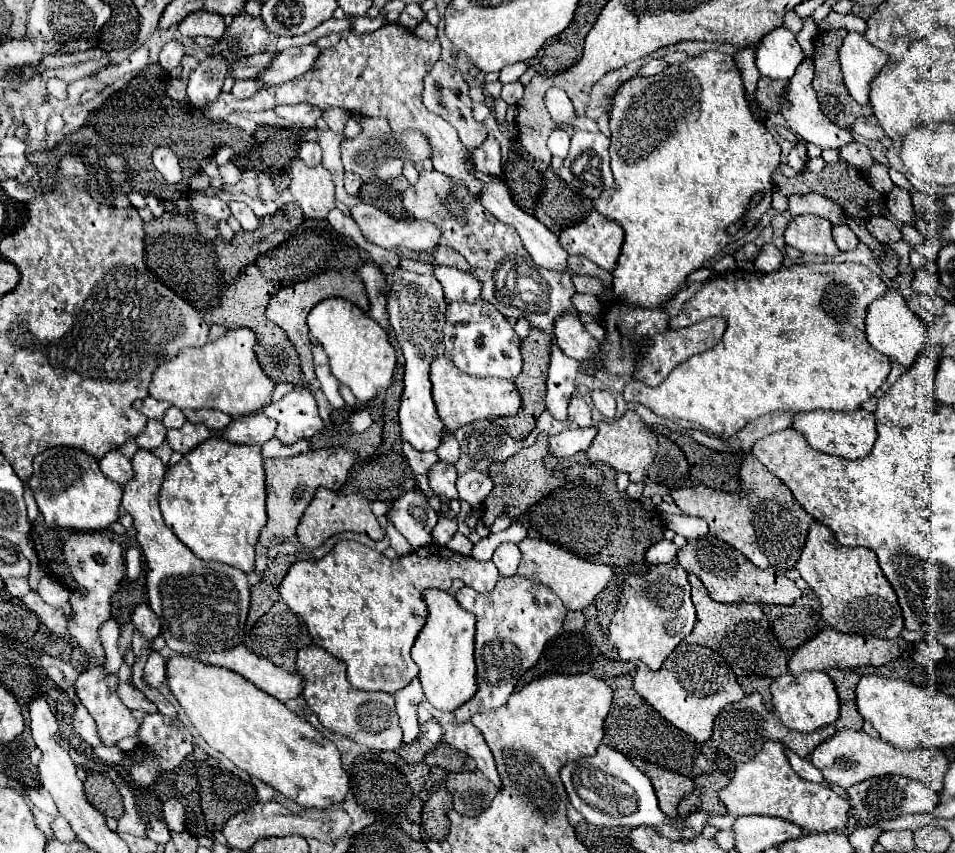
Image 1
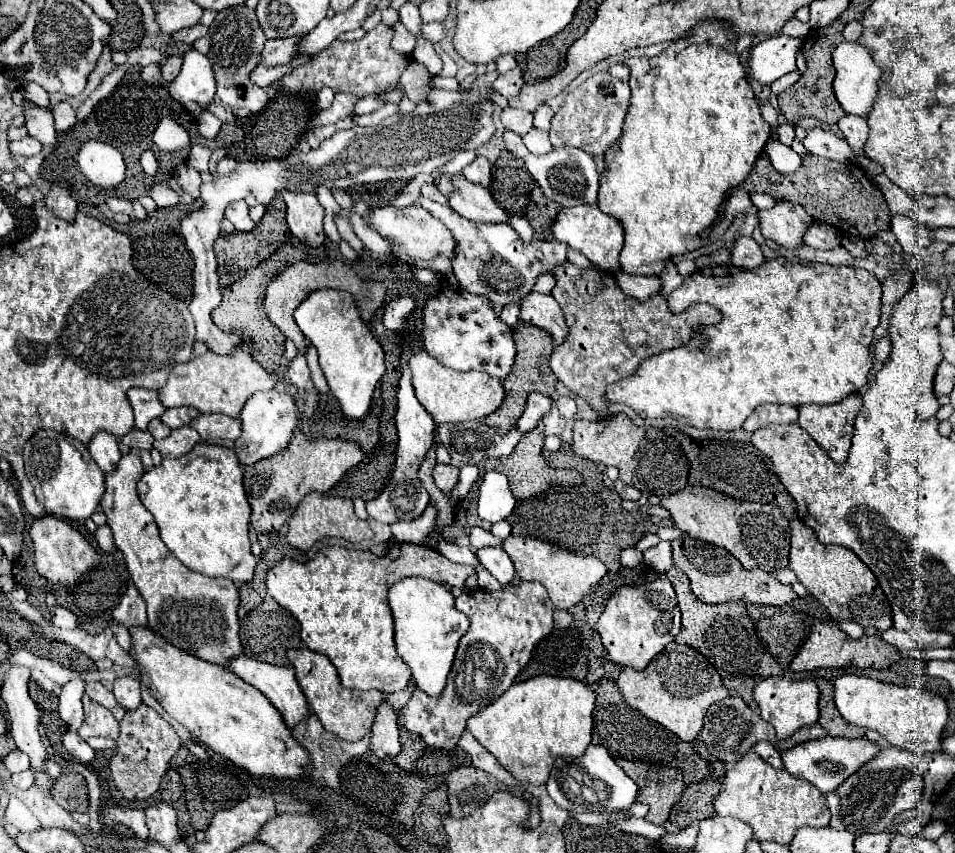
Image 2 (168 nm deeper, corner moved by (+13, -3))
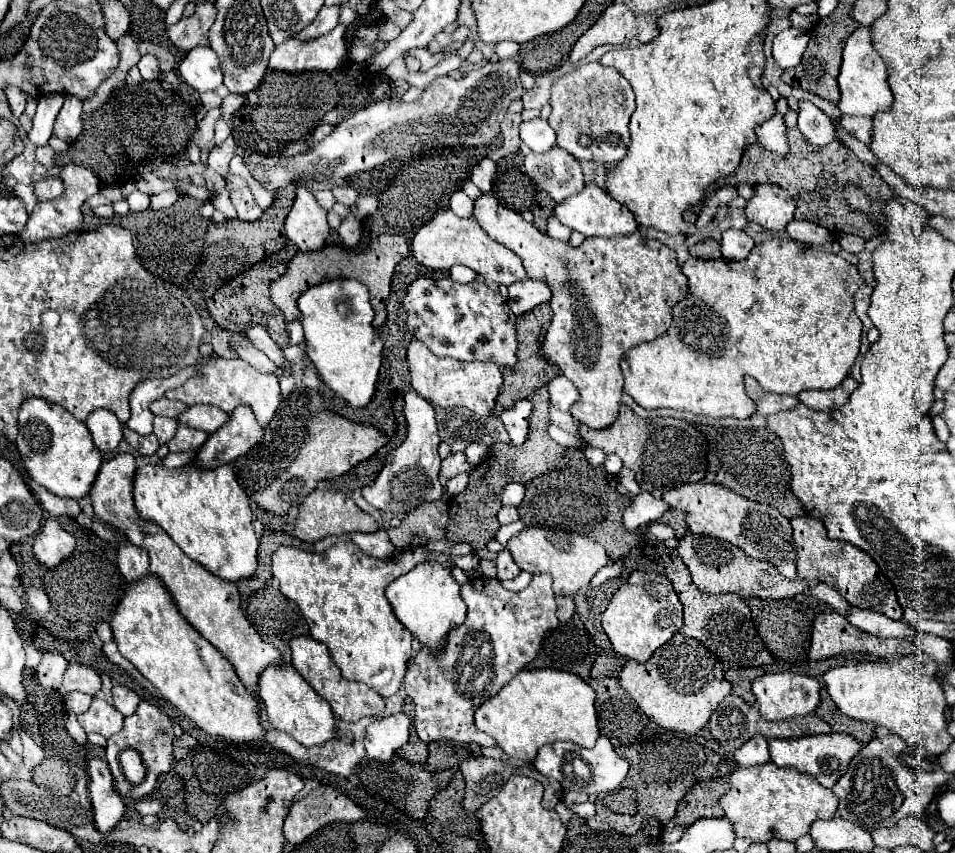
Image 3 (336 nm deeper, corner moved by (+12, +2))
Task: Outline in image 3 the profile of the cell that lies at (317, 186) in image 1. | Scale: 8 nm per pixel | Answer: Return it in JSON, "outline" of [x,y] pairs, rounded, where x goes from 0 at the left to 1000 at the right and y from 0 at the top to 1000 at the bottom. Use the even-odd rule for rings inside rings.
{"outline":[[[317,218],[311,220],[309,237],[305,242],[305,249],[301,251],[298,274],[313,288],[315,295],[338,291],[345,277],[342,249],[334,242],[332,232]]]}

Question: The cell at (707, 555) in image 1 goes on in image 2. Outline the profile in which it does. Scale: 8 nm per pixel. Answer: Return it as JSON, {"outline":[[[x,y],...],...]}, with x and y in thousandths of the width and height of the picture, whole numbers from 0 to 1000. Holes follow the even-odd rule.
{"outline":[[[712,630],[704,634],[706,662],[714,667],[725,686],[727,698],[737,707],[760,707],[760,705],[779,705],[779,707],[829,707],[836,702],[827,686],[819,686],[808,672],[794,667],[779,667],[773,655],[769,655],[760,644],[731,634],[725,630]]]}

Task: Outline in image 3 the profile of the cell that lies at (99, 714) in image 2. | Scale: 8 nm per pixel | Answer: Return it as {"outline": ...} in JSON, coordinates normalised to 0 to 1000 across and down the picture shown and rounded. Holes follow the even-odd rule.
{"outline":[[[97,818],[93,832],[81,839],[81,844],[89,858],[102,858],[110,865],[116,865],[129,851],[129,839],[106,818]]]}

